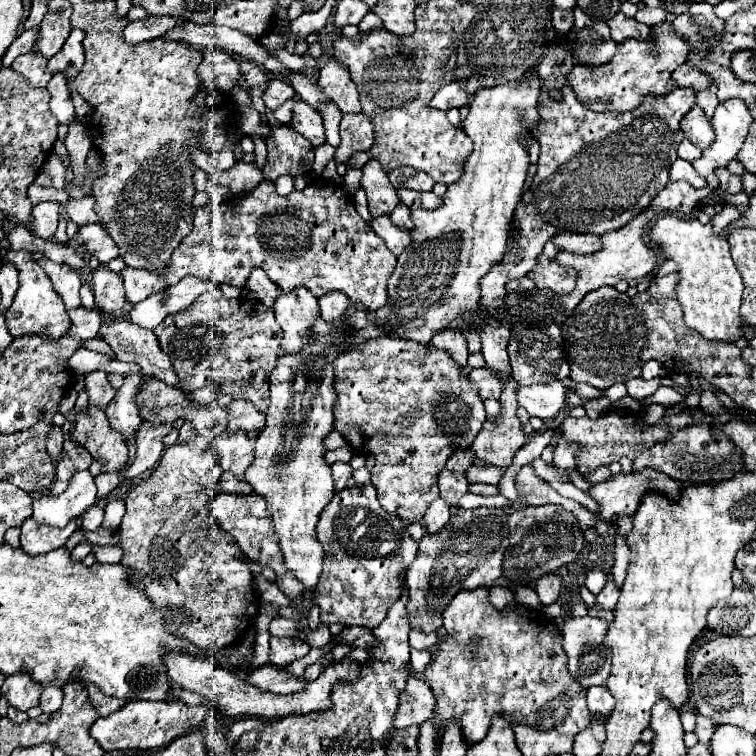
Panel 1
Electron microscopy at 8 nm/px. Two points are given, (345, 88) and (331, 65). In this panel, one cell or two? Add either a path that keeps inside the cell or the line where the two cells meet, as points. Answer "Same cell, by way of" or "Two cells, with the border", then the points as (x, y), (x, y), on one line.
Same cell, by way of (334, 78)

